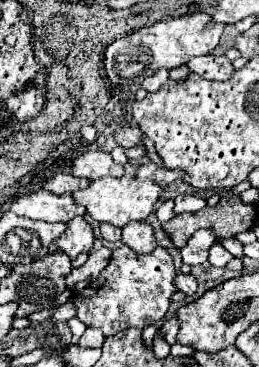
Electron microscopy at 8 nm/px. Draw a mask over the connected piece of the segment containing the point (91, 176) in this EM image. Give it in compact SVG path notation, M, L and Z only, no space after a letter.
M96 150L96 152L86 152L86 154L78 156L72 162L72 174L88 178L88 180L96 180L96 178L102 178L102 176L120 178L120 176L124 176L124 166L116 164L112 160L110 152Z

